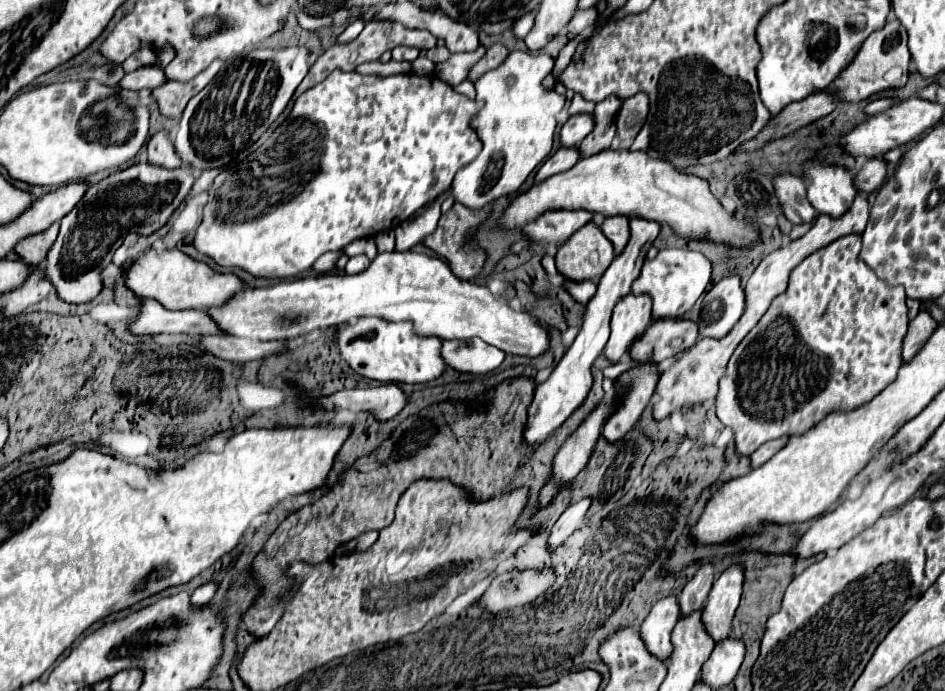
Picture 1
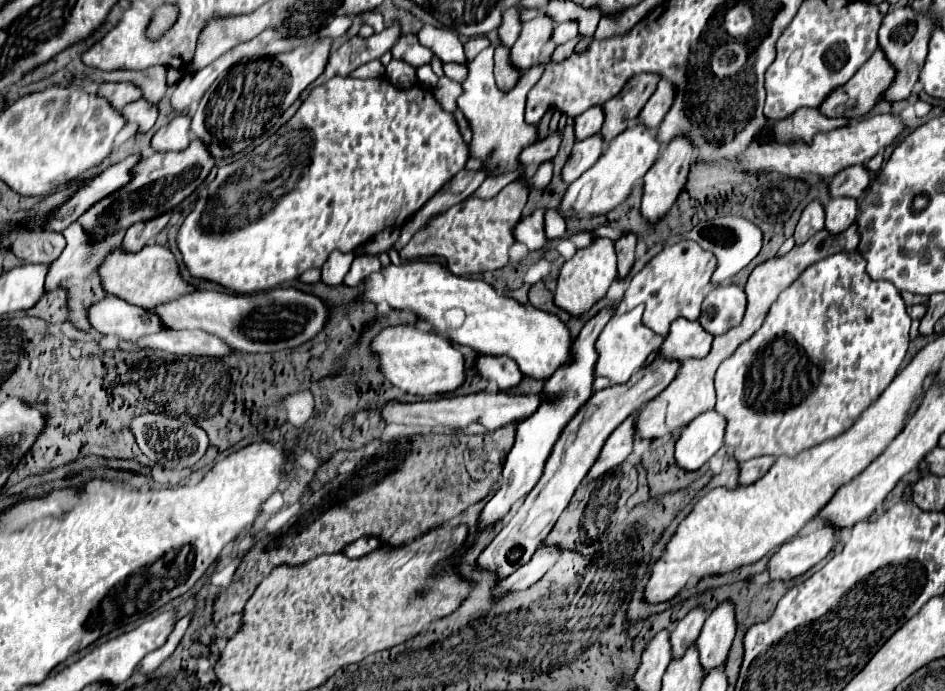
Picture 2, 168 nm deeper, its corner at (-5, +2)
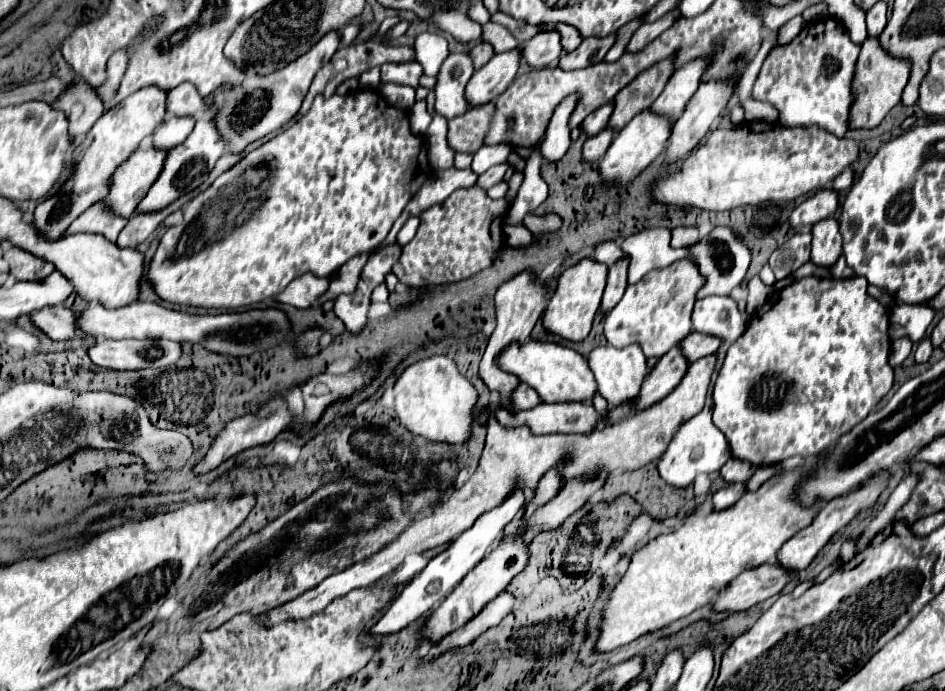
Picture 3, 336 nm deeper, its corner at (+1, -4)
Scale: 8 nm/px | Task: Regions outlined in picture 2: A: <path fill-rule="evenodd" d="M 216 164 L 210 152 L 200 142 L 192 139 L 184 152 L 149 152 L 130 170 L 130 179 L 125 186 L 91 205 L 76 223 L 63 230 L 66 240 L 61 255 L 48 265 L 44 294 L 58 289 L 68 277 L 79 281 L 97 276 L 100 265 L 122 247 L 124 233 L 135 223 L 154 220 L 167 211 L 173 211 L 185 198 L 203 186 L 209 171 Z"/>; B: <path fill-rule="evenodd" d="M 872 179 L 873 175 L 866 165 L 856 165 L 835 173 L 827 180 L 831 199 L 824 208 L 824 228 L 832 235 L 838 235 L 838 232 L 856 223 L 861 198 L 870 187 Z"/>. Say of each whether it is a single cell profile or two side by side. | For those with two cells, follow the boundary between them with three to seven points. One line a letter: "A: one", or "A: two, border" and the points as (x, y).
A: two, border (75, 223), (78, 223), (94, 241), (111, 232), (122, 230), (124, 232)
B: two, border (831, 198), (850, 196), (859, 202)

